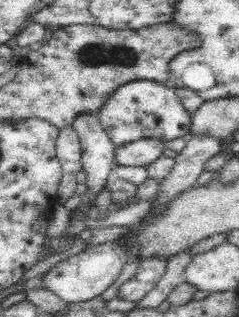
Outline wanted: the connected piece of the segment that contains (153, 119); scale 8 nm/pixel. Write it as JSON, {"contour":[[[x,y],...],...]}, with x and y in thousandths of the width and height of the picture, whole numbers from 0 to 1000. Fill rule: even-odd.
{"contour":[[[565,249],[565,256],[531,256],[498,268],[498,281],[448,309],[406,360],[481,464],[598,438],[598,432],[653,432],[682,448],[736,432],[774,435],[791,413],[791,388],[799,388],[799,356],[774,344],[728,278],[632,249]]]}

